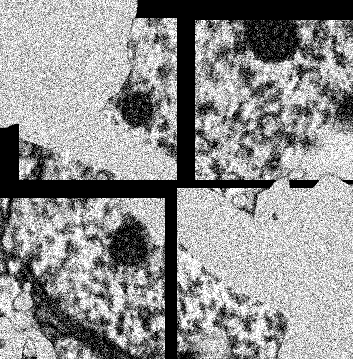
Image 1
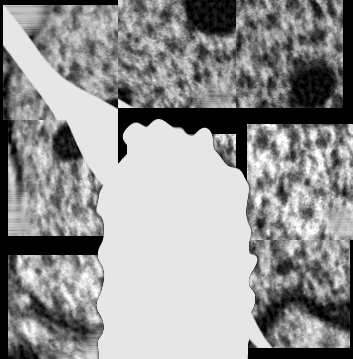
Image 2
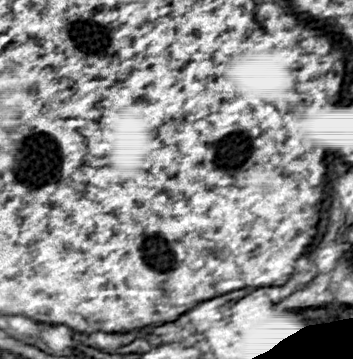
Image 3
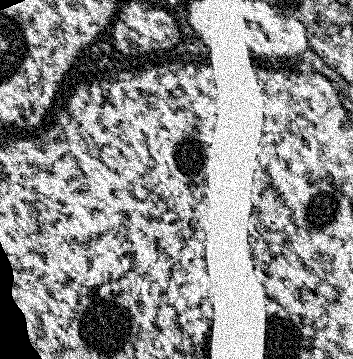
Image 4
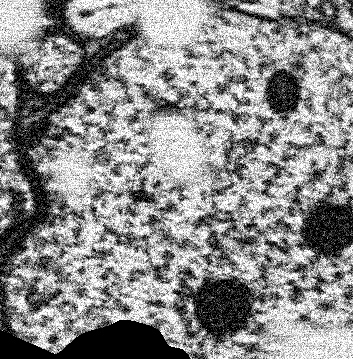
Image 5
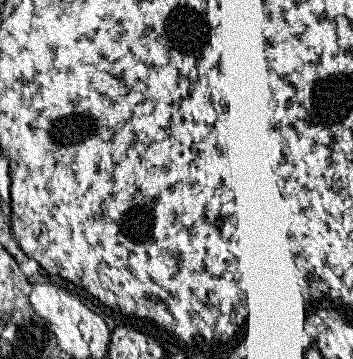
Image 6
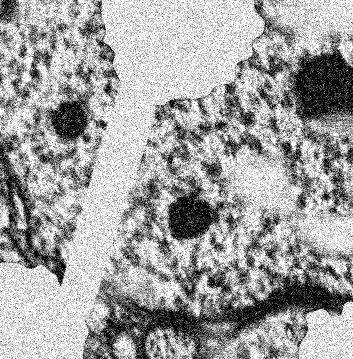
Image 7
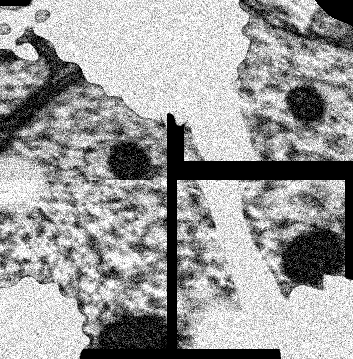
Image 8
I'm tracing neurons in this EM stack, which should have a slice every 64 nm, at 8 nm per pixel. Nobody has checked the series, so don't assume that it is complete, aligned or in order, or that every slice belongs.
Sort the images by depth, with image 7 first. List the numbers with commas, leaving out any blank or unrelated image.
7, 1, 8, 4, 5, 6, 2, 3

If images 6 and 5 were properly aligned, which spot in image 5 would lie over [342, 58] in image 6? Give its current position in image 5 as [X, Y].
[255, 321]

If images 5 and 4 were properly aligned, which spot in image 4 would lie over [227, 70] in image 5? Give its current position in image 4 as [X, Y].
[303, 155]

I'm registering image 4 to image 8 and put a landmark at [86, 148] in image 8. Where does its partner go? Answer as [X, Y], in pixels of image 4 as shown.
[165, 124]

